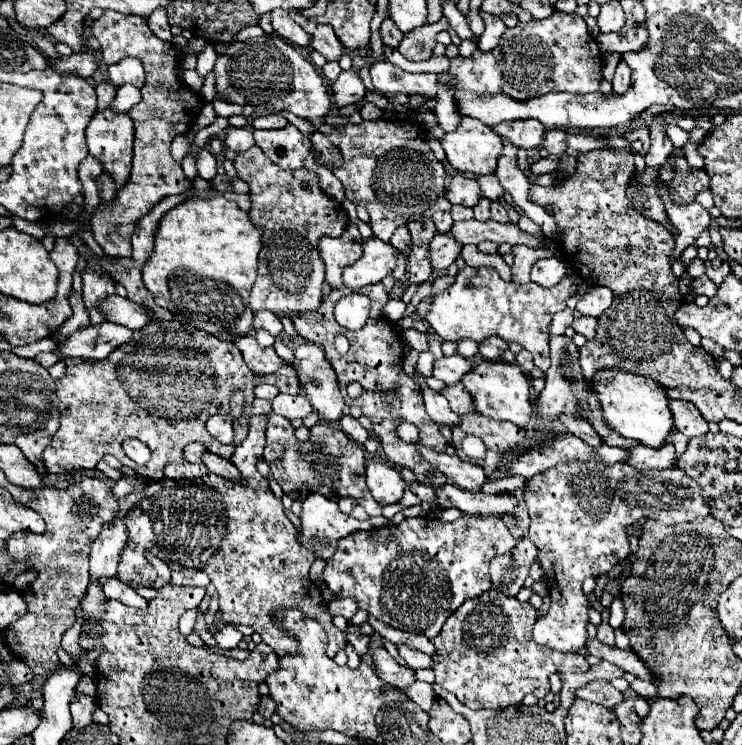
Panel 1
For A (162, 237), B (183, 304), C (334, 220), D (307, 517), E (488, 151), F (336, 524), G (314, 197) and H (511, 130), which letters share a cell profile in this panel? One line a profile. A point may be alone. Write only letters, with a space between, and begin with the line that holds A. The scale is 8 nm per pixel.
A B
C G
D F
E
H

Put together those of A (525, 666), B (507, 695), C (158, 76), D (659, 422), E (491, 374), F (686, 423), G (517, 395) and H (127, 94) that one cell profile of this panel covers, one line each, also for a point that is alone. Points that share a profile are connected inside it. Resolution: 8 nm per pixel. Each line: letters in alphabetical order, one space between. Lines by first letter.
A B
C
D
E G
F
H

